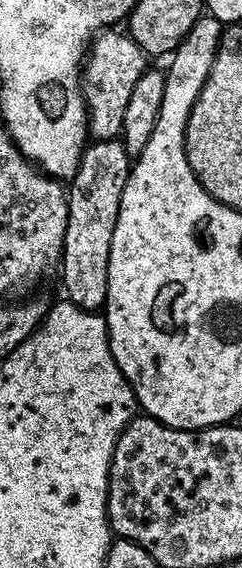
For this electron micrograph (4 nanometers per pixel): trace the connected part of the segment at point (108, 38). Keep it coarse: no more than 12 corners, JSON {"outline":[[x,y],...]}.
{"outline":[[107,28],[82,67],[88,134],[118,138],[148,55]]}

